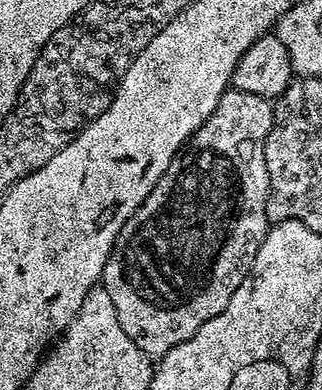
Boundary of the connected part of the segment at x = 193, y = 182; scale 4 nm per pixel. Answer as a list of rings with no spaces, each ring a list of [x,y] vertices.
[[[228,88],[221,96],[213,116],[209,116],[209,120],[205,120],[205,124],[201,124],[201,128],[197,128],[194,136],[171,161],[169,168],[161,176],[161,180],[157,180],[153,192],[149,192],[149,196],[145,196],[143,205],[137,208],[137,212],[133,212],[133,216],[129,216],[129,220],[121,228],[115,241],[115,247],[111,249],[111,255],[108,256],[103,269],[101,285],[105,288],[105,292],[109,292],[109,300],[113,300],[113,309],[117,312],[117,321],[121,324],[121,328],[125,328],[125,336],[129,336],[129,340],[133,340],[133,344],[137,344],[137,348],[141,348],[141,352],[147,359],[164,358],[166,354],[173,352],[173,348],[177,348],[177,344],[185,344],[185,340],[194,336],[197,328],[201,328],[201,324],[205,324],[209,320],[213,320],[213,316],[225,312],[225,304],[229,304],[229,300],[233,300],[233,292],[237,292],[237,288],[241,288],[241,280],[245,280],[245,276],[249,276],[255,263],[257,248],[261,248],[269,229],[267,221],[269,172],[265,168],[263,141],[269,136],[269,128],[273,124],[274,115],[272,103],[268,99],[253,96],[253,92],[241,92]]]

